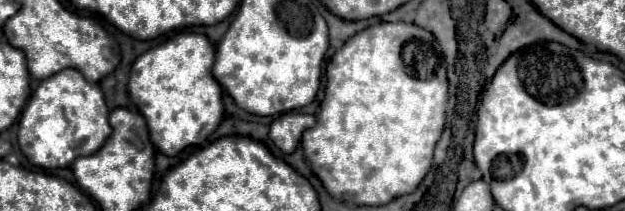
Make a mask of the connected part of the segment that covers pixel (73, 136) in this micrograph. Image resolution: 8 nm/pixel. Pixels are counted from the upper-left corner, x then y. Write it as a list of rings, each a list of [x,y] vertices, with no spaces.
[[[65,68],[51,78],[45,78],[33,92],[19,120],[19,146],[33,166],[47,170],[65,168],[75,158],[95,154],[111,134],[107,122],[107,106],[97,84],[83,78],[81,72]]]

